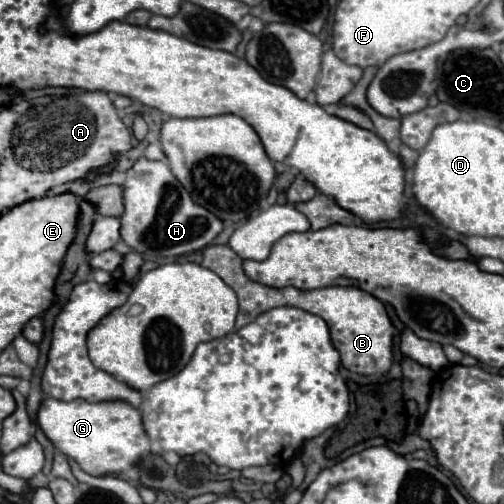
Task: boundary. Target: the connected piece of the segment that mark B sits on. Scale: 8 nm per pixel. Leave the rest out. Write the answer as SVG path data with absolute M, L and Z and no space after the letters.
M209 245L203 249L203 261L201 265L215 271L239 297L239 315L235 329L239 331L247 323L251 323L257 315L263 311L269 311L273 307L299 307L307 313L319 315L331 333L331 343L339 351L341 365L347 371L359 373L359 375L385 375L391 369L391 357L393 357L393 337L397 335L397 329L393 327L385 305L375 299L371 293L359 289L359 287L323 287L313 291L299 291L295 287L285 289L271 289L259 283L253 283L247 279L241 267L241 257L235 255L235 251L229 245Z

